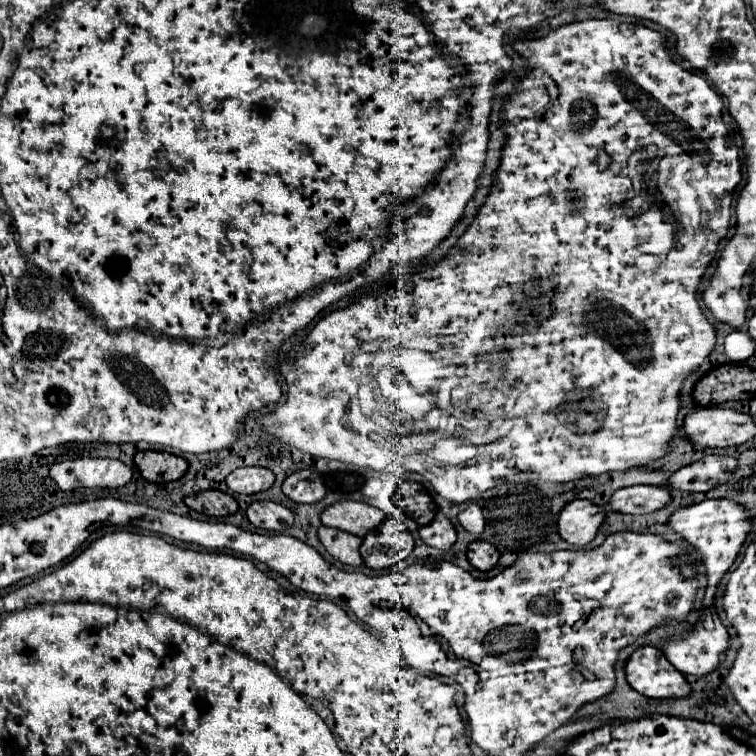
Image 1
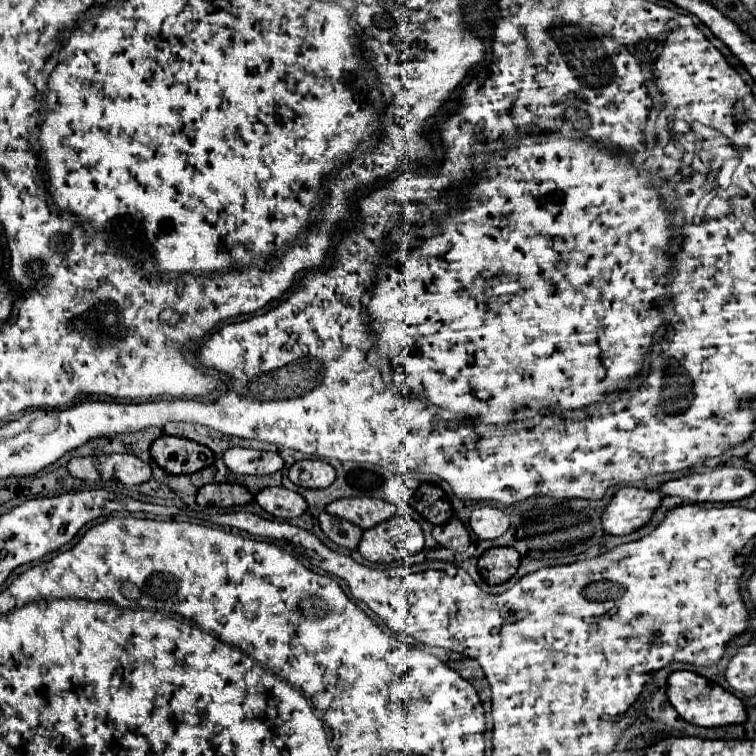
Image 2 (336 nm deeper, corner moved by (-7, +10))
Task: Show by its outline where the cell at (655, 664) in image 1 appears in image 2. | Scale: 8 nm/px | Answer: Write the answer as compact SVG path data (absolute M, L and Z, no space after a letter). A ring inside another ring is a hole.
M675 670L667 678L667 698L679 716L697 726L725 726L725 724L741 724L745 722L745 708L741 708L741 700L731 692L723 690L719 684L691 672L691 670Z

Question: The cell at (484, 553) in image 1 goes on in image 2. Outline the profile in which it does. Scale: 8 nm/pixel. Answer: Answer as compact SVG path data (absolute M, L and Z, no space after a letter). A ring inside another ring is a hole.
M495 546L479 558L479 572L487 584L501 584L509 580L519 566L519 552L509 546Z

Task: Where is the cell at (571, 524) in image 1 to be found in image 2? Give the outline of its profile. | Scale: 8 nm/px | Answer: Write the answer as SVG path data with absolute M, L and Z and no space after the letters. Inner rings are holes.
M619 488L601 514L601 524L607 534L631 534L649 522L657 510L661 494L657 490Z

